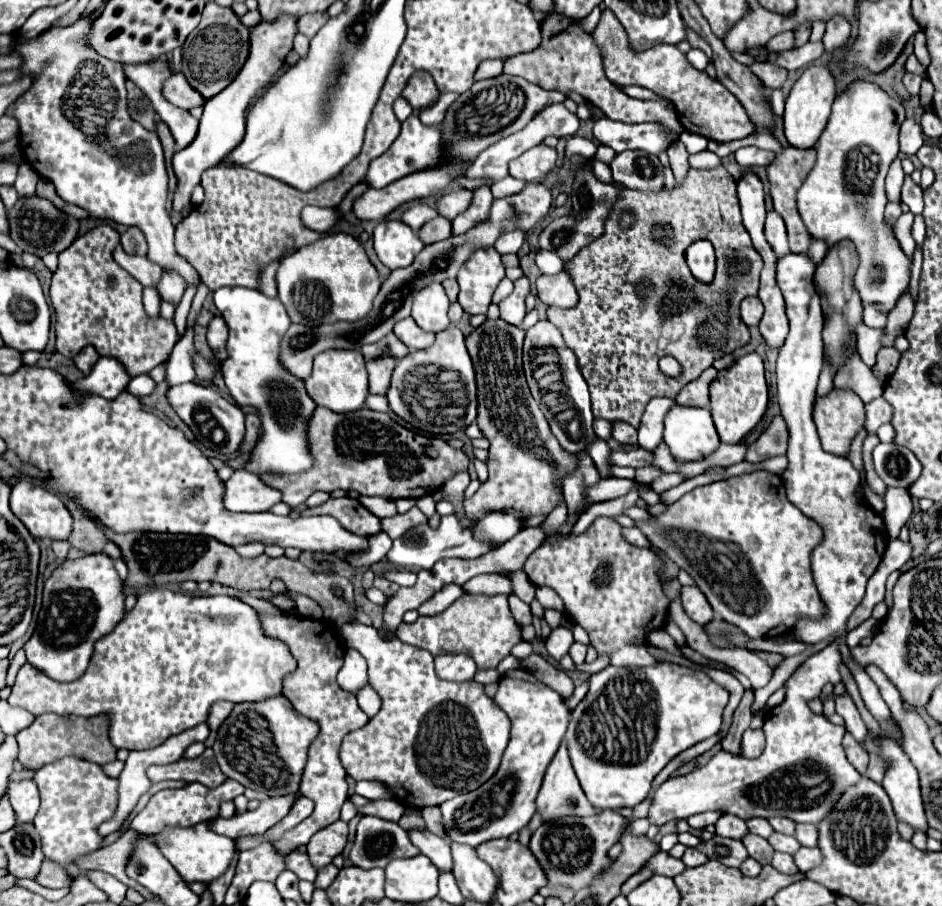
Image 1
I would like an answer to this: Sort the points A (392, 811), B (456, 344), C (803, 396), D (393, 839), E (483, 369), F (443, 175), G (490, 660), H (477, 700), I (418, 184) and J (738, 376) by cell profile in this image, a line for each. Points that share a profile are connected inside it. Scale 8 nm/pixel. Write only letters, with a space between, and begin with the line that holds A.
A
B
C
D
E
F I
G
H
J

